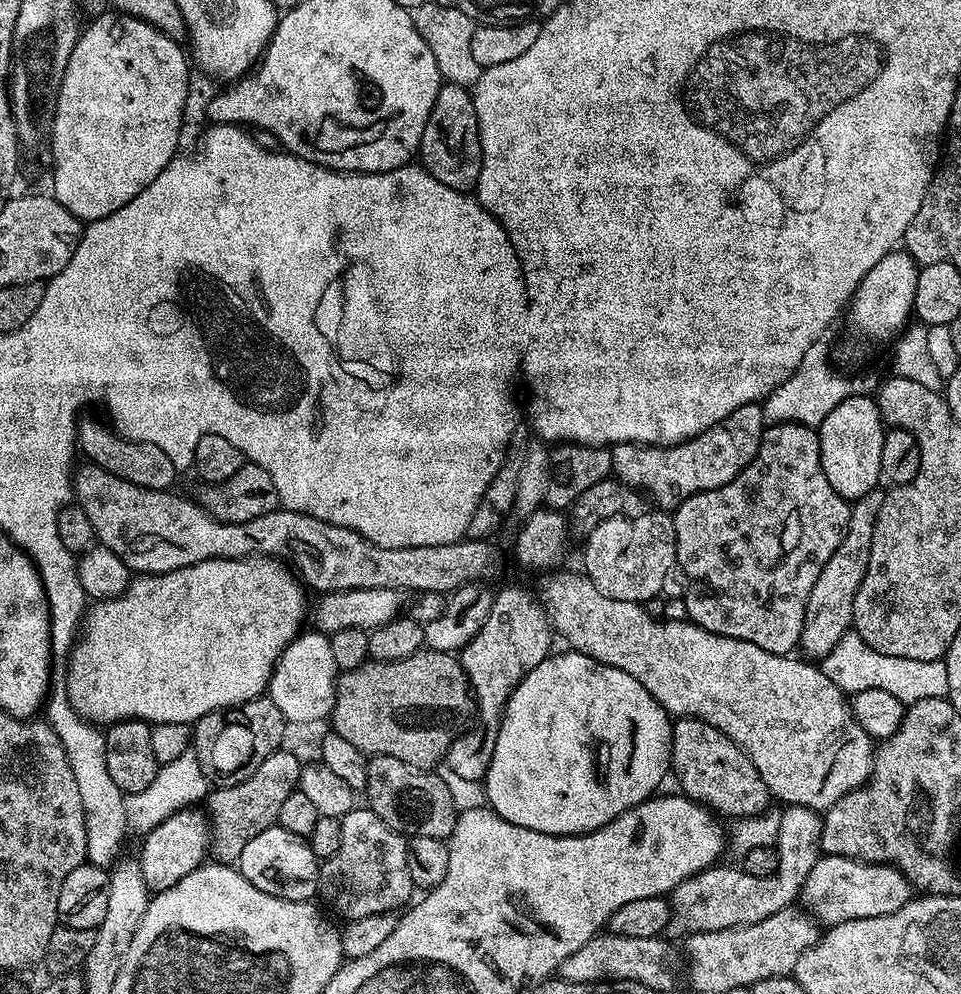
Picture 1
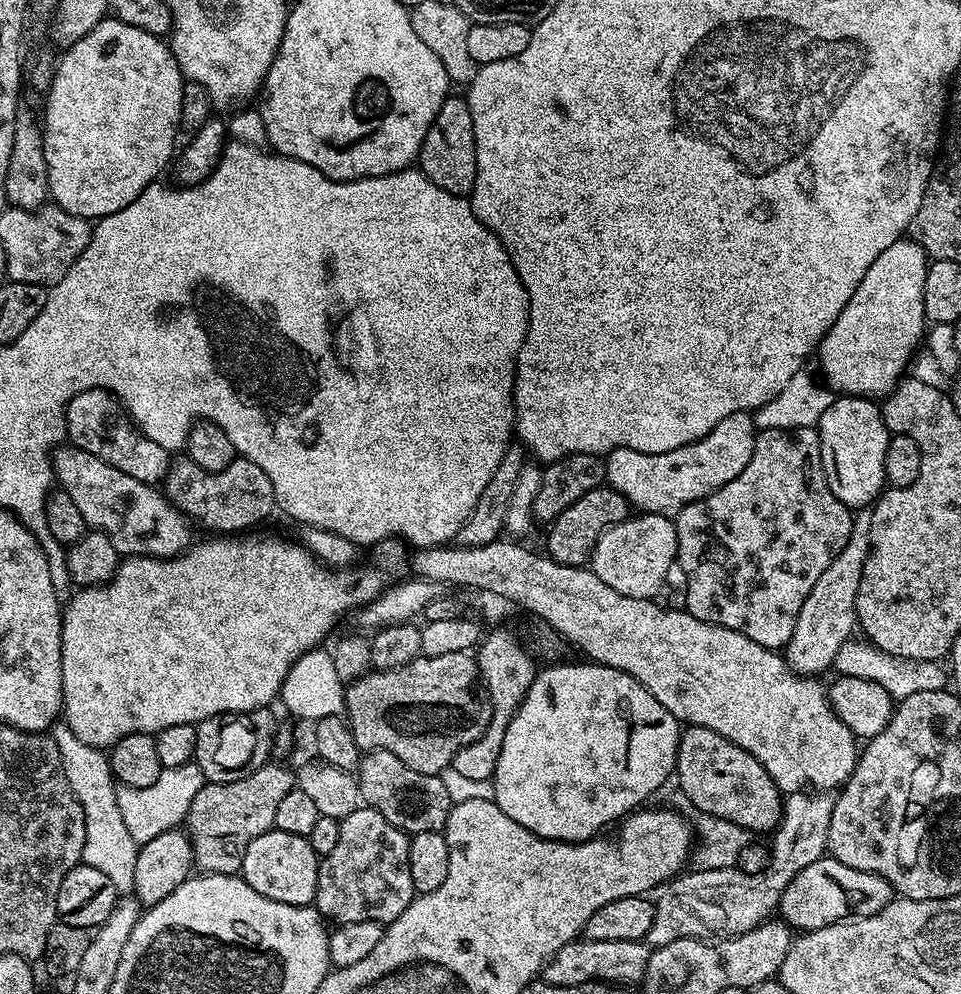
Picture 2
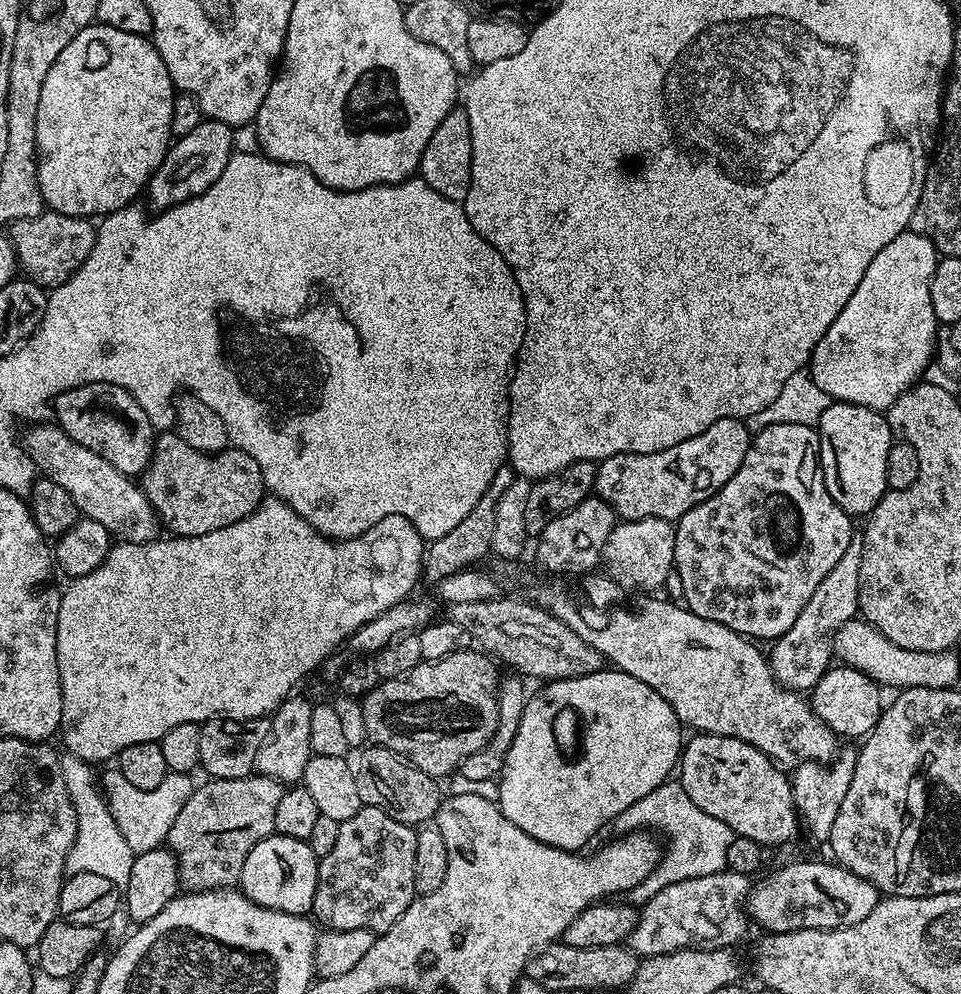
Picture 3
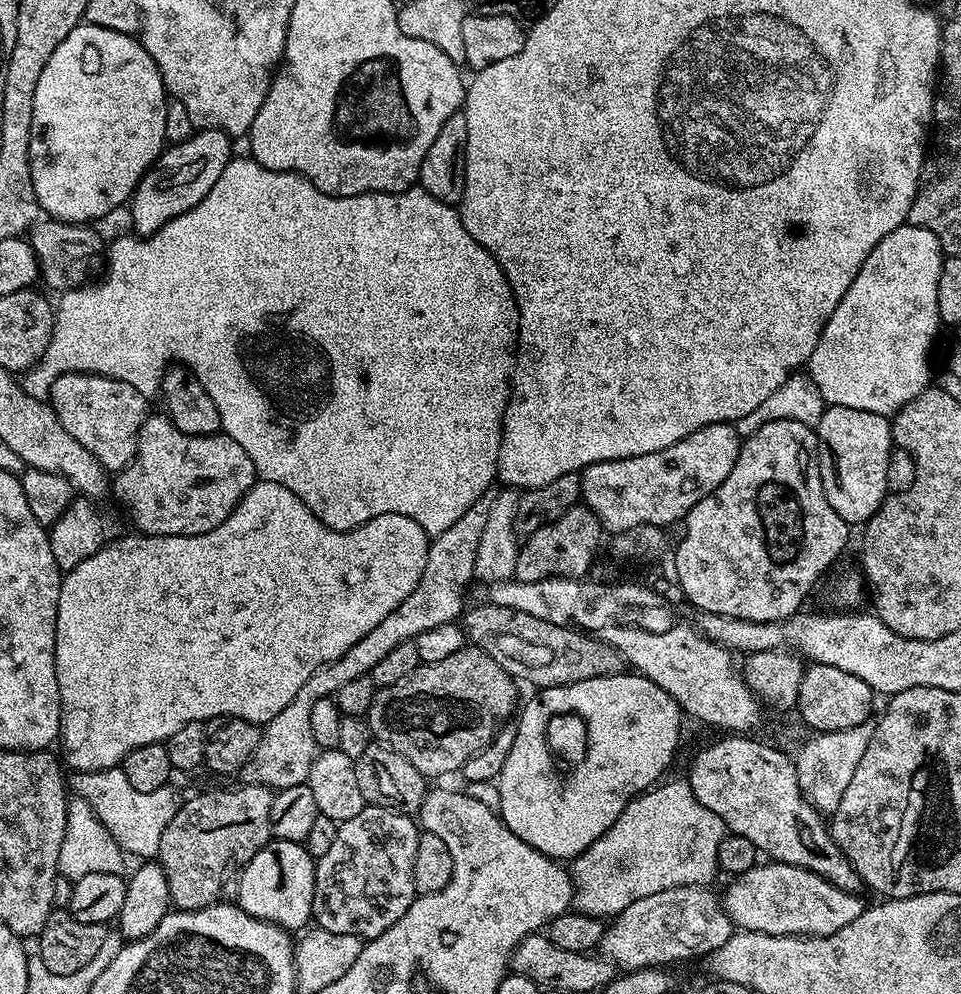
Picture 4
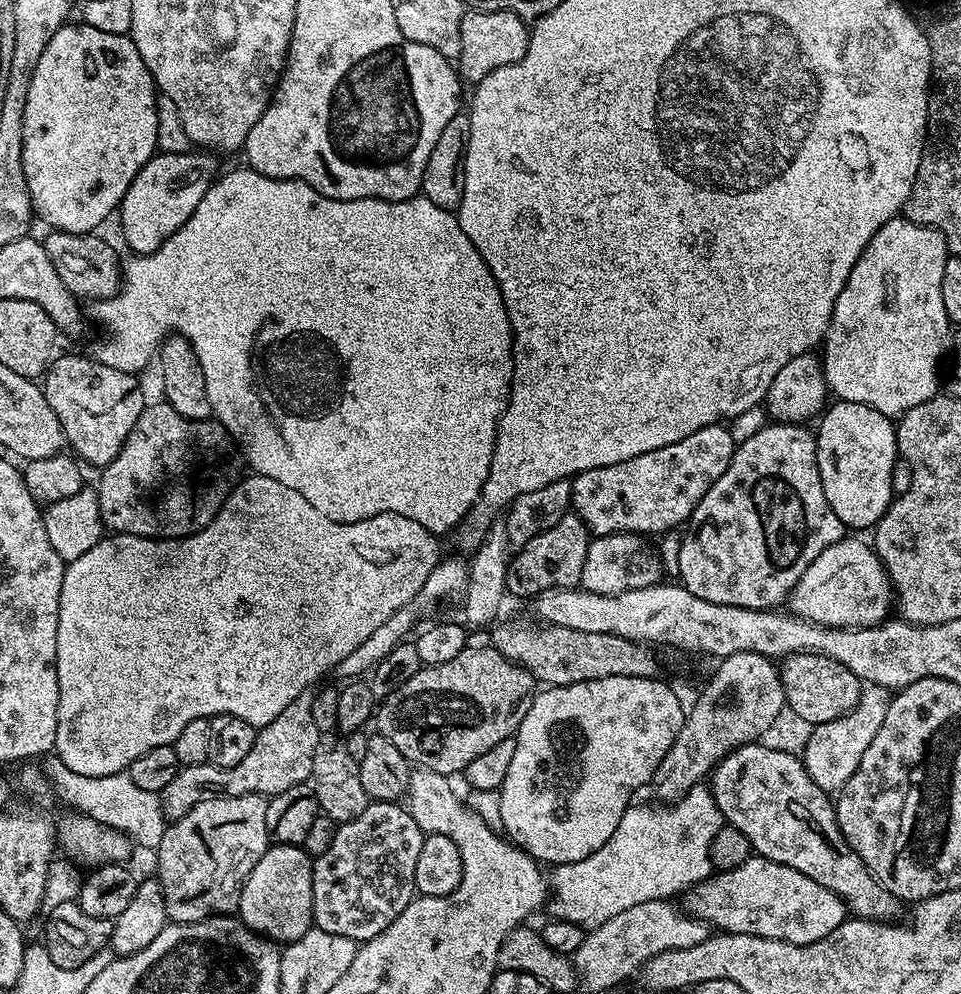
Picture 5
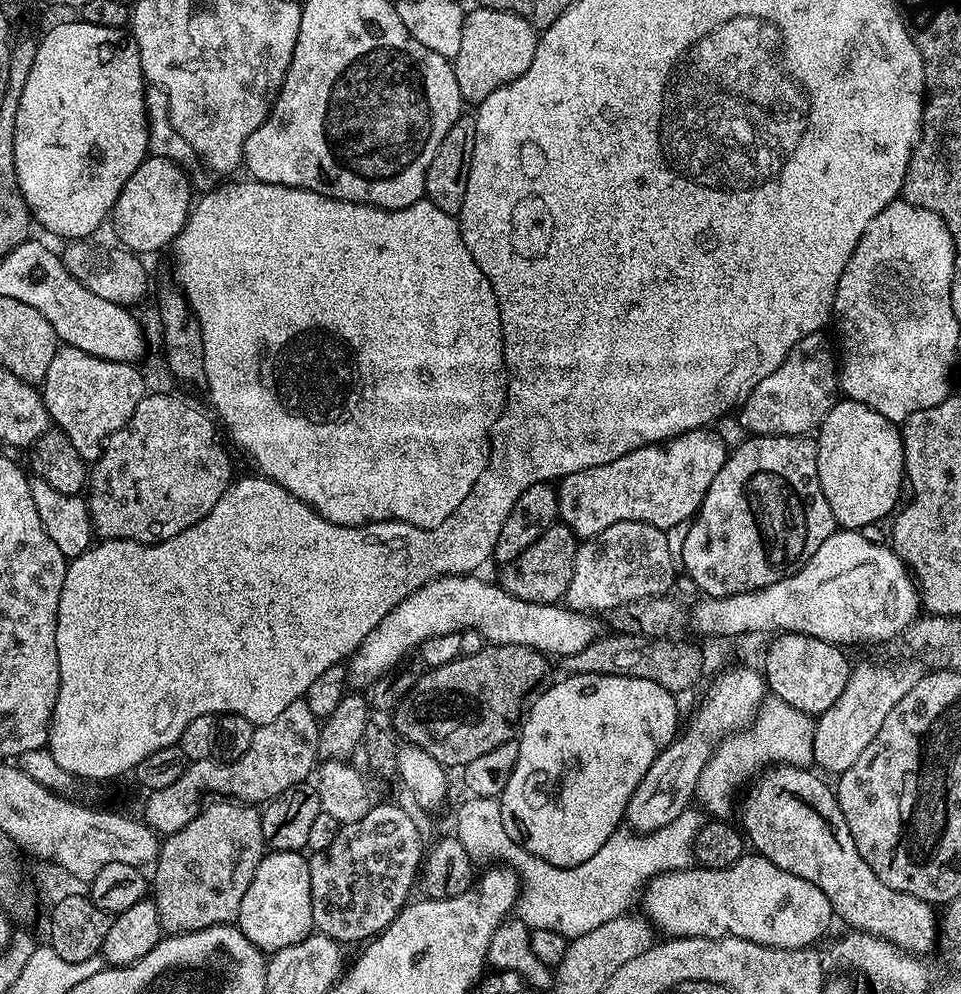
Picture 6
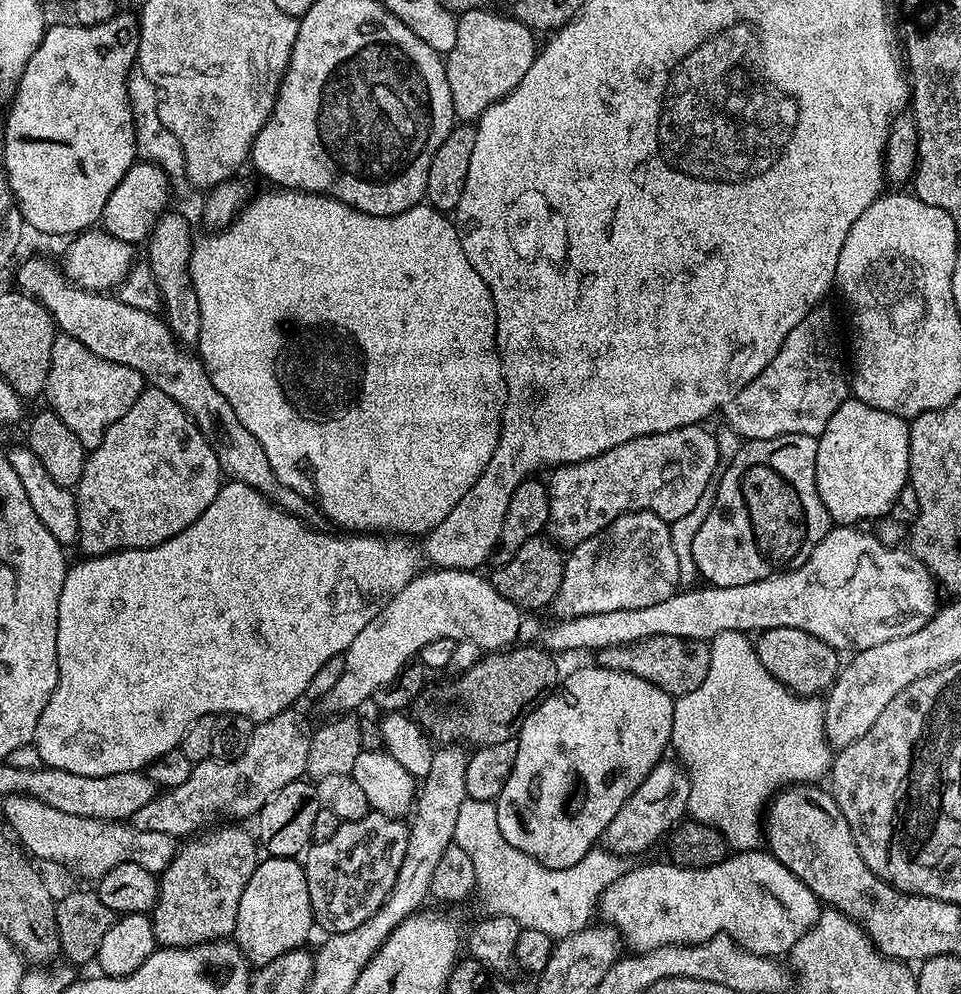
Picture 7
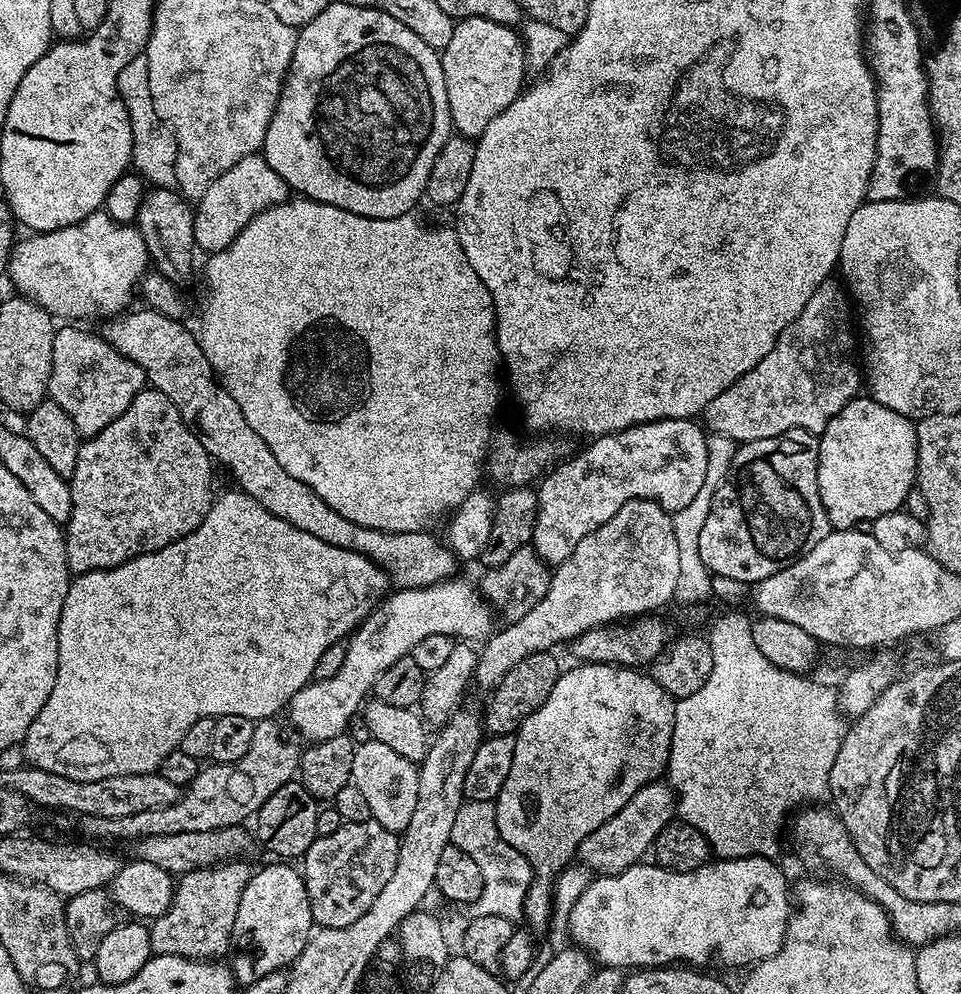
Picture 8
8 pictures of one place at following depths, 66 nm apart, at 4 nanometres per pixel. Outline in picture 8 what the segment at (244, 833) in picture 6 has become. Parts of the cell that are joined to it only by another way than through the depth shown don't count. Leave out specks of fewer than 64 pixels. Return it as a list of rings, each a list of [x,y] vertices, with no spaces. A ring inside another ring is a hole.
[[[221,862],[210,868],[185,872],[175,881],[172,901],[166,911],[151,921],[150,946],[157,956],[177,956],[187,960],[215,961],[232,948],[234,918],[238,902],[253,869],[244,862]]]

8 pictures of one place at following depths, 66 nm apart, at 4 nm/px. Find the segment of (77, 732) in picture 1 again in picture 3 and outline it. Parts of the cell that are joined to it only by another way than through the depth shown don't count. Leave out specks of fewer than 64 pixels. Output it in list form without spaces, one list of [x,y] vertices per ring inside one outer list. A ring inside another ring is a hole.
[[[71,754],[61,755],[62,779],[66,782],[66,794],[70,794],[70,802],[74,802],[74,814],[78,818],[78,834],[70,854],[66,856],[65,873],[99,874],[114,882],[123,890],[130,882],[130,866],[134,866],[134,854],[122,830],[118,830],[118,822],[114,822],[114,814],[110,814],[104,793],[98,783],[98,772],[87,760]]]

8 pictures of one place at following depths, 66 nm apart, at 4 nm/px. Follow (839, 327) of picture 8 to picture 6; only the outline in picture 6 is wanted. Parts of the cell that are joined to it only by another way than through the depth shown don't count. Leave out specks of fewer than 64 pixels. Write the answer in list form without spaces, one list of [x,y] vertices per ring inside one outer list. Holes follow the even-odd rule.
[[[821,333],[800,339],[772,374],[745,399],[740,421],[755,435],[802,436],[813,433],[838,399],[839,377],[835,353]]]

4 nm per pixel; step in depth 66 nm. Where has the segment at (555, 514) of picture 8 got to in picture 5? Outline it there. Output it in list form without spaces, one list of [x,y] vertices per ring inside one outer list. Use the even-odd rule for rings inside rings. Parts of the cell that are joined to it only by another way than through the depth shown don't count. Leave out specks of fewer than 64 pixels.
[[[723,423],[711,424],[690,434],[690,438],[682,438],[682,442],[638,454],[638,458],[614,466],[580,472],[571,479],[571,511],[582,518],[593,537],[615,532],[663,534],[679,529],[692,517],[706,490],[726,474],[736,446],[731,431]]]

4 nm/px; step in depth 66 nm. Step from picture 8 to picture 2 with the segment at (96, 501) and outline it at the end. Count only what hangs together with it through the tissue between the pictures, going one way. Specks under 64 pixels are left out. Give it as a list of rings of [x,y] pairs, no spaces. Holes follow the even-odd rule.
[[[181,458],[177,464],[175,461],[169,467],[162,481],[162,491],[171,500],[172,505],[183,516],[187,516],[193,525],[199,526],[201,524],[204,528],[213,528],[216,531],[213,533],[216,534],[247,533],[244,532],[247,528],[262,523],[271,512],[277,511],[276,495],[274,494],[274,486],[270,486],[270,478],[266,478],[262,466],[243,458],[237,458],[234,462],[230,462],[230,466],[226,466],[226,470],[218,470],[217,472],[207,472],[202,470],[202,466],[198,466],[193,460]]]

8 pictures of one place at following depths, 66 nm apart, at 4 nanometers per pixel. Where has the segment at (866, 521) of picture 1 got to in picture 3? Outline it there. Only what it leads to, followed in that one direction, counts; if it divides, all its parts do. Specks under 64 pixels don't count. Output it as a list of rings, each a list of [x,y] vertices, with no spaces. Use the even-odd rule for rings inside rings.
[[[854,538],[850,546],[846,546],[846,554],[838,558],[834,570],[818,582],[818,590],[810,594],[810,602],[802,606],[802,614],[798,614],[798,622],[786,630],[786,634],[771,645],[772,652],[767,653],[768,663],[772,666],[772,674],[776,680],[791,692],[807,693],[822,674],[826,674],[834,660],[832,638],[847,620],[855,620],[858,616],[858,574],[862,570],[863,539]]]

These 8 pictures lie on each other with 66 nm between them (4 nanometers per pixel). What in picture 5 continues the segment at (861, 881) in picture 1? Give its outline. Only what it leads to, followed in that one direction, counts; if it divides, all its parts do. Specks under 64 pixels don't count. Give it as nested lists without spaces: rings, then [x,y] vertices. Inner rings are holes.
[[[752,854],[740,866],[725,872],[717,871],[700,881],[695,887],[683,893],[683,911],[688,915],[703,920],[705,924],[724,934],[750,934],[758,938],[781,940],[791,944],[809,944],[826,938],[846,918],[844,903],[826,886],[818,886],[814,878],[806,878],[806,874],[798,874],[798,870],[790,870],[790,866],[782,866],[764,856]]]

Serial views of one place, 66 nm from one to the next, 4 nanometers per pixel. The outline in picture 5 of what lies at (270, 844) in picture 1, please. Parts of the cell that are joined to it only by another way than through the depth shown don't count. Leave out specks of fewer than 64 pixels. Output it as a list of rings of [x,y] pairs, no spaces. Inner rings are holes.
[[[295,844],[269,846],[242,886],[238,916],[244,925],[273,942],[302,938],[313,927],[312,861],[313,857]]]

